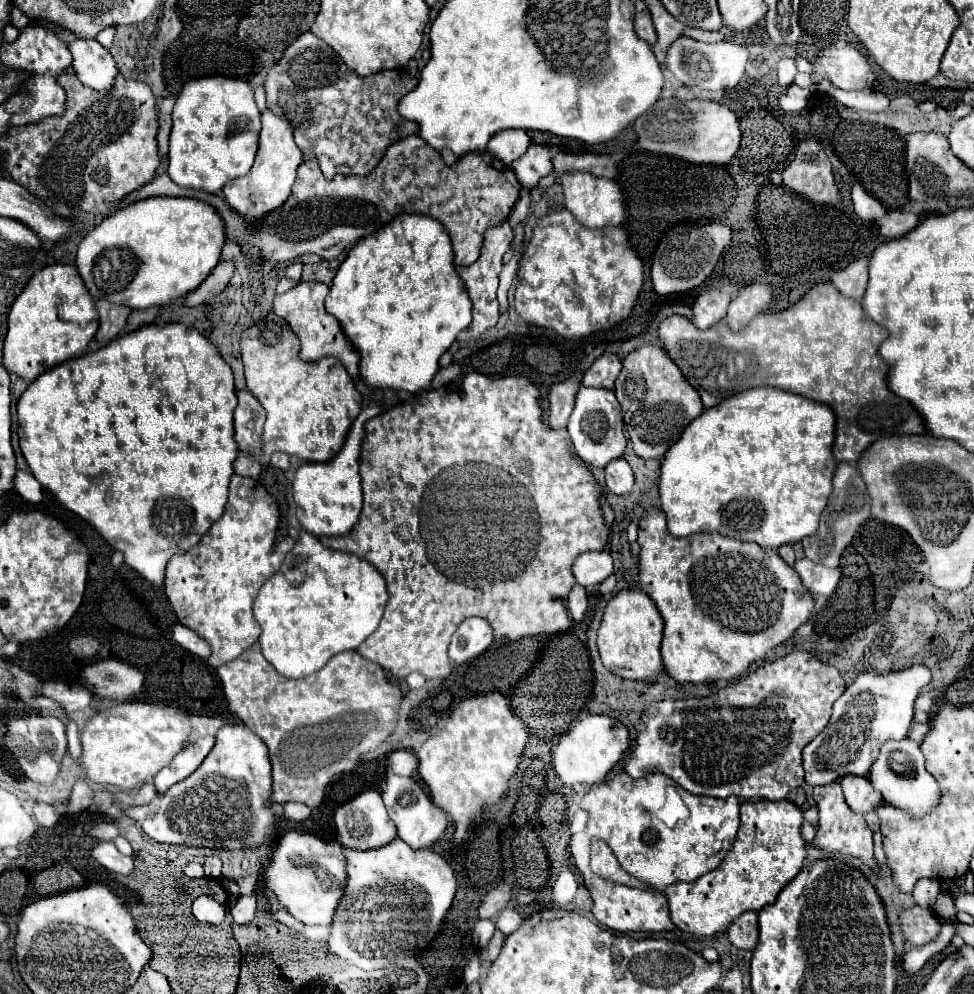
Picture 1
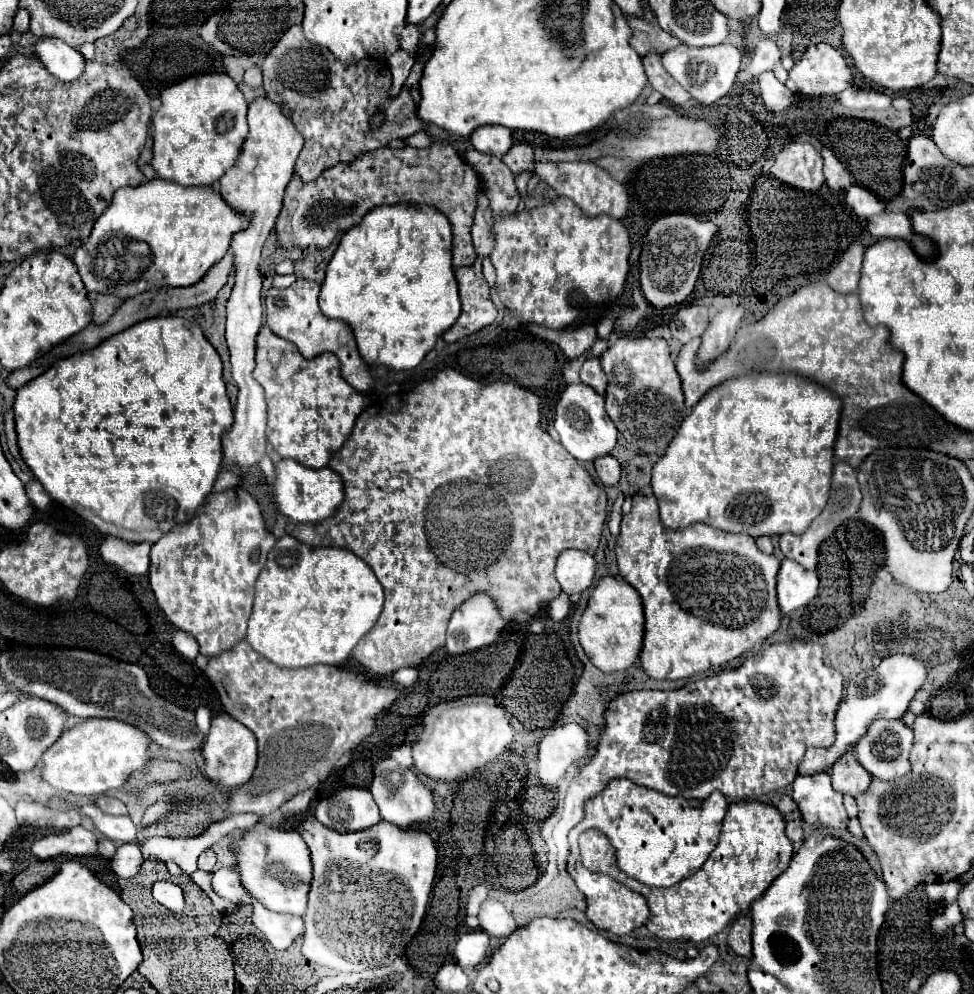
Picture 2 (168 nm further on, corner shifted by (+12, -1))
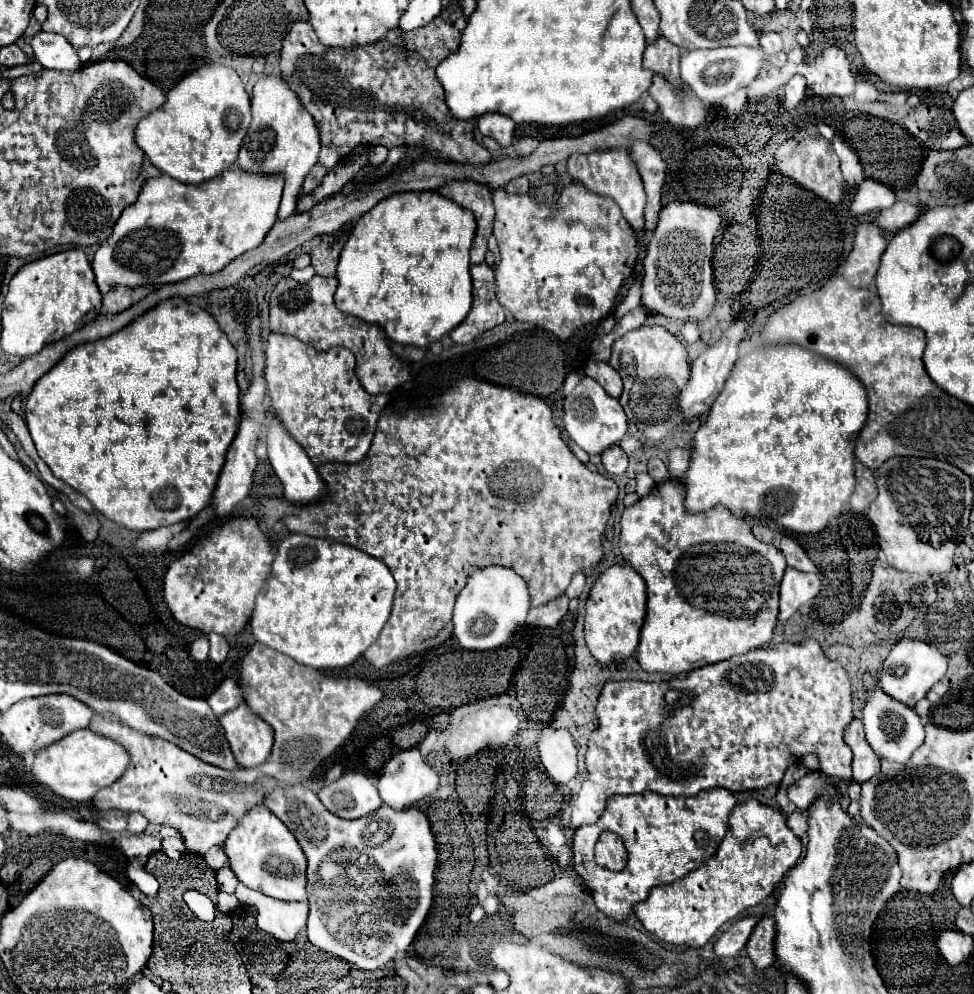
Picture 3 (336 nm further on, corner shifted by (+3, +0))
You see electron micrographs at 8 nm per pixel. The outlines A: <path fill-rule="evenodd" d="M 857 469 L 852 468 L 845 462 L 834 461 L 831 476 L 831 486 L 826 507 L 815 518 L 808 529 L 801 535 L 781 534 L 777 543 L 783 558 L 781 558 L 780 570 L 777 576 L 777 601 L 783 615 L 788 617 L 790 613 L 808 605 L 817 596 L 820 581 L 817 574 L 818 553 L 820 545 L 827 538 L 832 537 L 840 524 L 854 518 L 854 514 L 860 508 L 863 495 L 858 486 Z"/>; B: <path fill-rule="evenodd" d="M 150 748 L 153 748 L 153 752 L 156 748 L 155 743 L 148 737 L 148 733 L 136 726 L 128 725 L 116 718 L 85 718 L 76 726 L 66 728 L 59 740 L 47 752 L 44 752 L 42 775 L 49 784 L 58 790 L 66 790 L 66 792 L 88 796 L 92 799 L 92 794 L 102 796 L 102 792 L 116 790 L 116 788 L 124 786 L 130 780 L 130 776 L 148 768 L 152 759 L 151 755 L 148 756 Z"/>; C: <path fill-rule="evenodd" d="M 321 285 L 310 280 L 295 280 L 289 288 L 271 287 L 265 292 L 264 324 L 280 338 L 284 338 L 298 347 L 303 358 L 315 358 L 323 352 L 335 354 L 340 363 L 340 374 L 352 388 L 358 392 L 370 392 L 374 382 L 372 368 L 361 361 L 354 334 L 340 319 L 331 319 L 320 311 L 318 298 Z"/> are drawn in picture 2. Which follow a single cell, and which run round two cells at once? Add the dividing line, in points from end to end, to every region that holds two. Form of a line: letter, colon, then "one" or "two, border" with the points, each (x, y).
A: two, border (783, 558), (797, 561), (806, 568), (816, 571)
B: one
C: one

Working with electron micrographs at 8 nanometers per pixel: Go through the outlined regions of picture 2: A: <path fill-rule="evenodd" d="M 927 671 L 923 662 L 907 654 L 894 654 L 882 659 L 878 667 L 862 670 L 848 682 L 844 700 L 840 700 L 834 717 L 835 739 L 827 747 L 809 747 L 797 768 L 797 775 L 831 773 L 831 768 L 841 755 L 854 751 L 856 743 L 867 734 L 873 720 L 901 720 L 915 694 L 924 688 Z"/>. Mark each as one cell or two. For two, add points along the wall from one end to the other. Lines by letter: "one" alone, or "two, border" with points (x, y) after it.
A: one

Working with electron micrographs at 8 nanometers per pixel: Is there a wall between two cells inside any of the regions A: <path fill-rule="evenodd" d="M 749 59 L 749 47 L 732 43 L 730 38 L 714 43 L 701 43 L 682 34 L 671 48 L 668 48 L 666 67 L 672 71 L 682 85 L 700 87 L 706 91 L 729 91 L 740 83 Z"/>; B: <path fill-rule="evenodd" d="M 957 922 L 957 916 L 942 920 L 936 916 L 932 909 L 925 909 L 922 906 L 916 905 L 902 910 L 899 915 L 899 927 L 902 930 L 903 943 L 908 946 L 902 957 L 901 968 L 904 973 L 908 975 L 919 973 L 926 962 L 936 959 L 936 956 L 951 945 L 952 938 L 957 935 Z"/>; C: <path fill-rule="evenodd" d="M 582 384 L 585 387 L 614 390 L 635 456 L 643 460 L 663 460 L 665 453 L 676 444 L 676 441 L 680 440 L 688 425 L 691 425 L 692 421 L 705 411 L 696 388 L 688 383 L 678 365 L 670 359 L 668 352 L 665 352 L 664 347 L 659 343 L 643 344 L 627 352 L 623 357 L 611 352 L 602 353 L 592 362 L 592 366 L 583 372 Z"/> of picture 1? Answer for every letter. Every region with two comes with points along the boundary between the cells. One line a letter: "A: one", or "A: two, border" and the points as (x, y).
A: one
B: two, border (942, 920), (939, 931), (934, 938), (925, 943), (908, 947)
C: two, border (622, 357), (620, 359), (621, 368), (614, 381), (614, 389)

